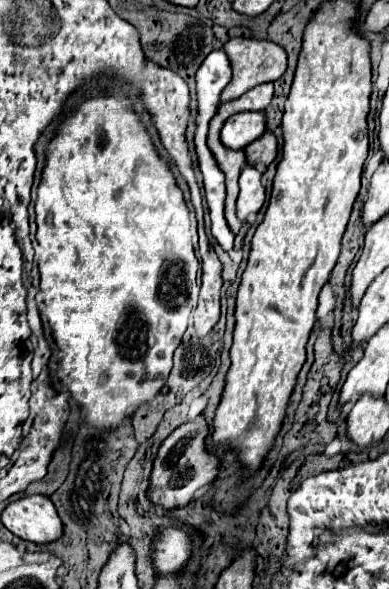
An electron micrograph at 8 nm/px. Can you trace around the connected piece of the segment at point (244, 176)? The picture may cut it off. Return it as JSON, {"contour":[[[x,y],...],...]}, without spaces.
{"contour":[[[246,164],[240,174],[240,196],[238,196],[238,216],[244,222],[248,214],[254,214],[262,208],[266,200],[266,190],[262,184],[262,172]]]}

